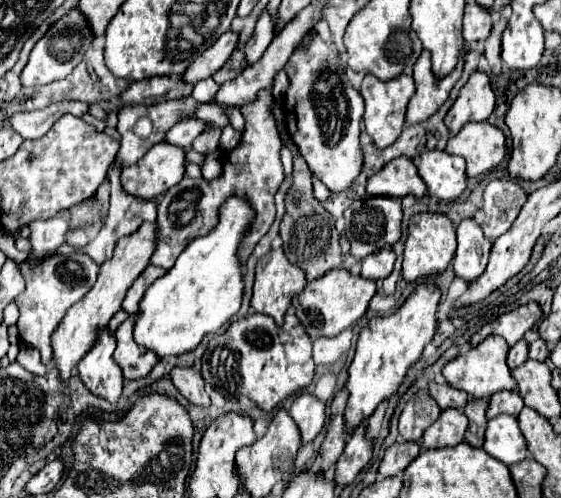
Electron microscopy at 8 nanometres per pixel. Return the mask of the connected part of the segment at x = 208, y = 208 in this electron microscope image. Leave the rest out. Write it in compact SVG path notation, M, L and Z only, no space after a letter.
M262 91L258 95L258 101L250 103L250 105L242 105L240 111L244 115L244 135L238 147L234 147L232 151L226 153L226 157L222 161L222 175L206 181L206 179L192 179L192 177L184 177L178 185L174 185L172 189L168 189L166 193L162 193L162 197L156 197L156 205L158 205L158 247L152 255L152 265L164 267L164 269L172 269L174 267L174 259L178 259L178 255L186 249L186 245L198 237L198 235L206 235L216 219L218 219L218 207L232 195L232 193L242 193L242 197L246 197L254 211L256 211L256 219L254 219L254 227L250 229L250 233L246 233L244 245L240 249L240 261L246 263L248 255L252 253L254 245L260 241L260 237L270 229L272 221L274 221L274 195L284 179L284 169L280 163L280 135L276 131L276 123L274 123L274 115L272 115L272 91Z

